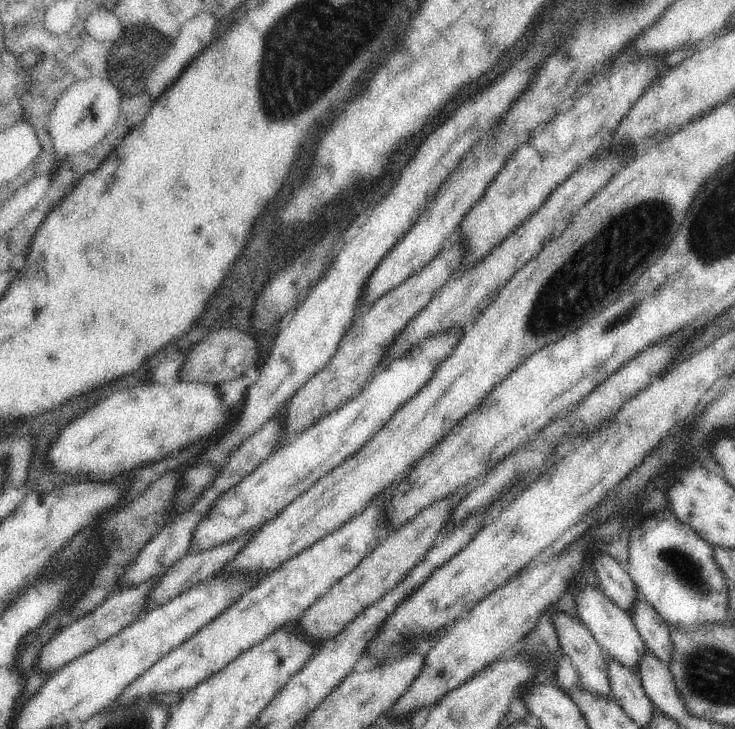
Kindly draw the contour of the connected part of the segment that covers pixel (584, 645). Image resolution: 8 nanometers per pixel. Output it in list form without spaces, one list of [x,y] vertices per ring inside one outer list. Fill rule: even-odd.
[[[556,612],[552,616],[552,623],[558,634],[558,643],[562,654],[570,658],[572,668],[580,676],[580,686],[590,690],[596,696],[602,698],[612,698],[612,688],[608,682],[608,664],[606,664],[606,654],[603,648],[596,642],[589,628],[579,619],[578,615],[569,615],[567,612]]]

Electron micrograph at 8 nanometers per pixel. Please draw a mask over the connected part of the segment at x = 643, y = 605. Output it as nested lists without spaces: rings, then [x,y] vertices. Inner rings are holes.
[[[641,594],[628,612],[638,630],[646,648],[654,653],[659,660],[670,662],[672,660],[672,638],[670,638],[670,625],[661,618],[656,609]]]

